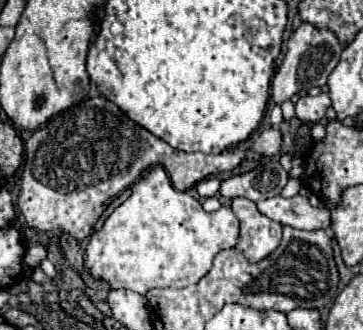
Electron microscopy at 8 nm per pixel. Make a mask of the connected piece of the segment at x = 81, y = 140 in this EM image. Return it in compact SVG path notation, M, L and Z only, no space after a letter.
M97 96L61 112L47 122L47 128L35 130L25 142L25 168L17 204L31 228L41 232L61 228L73 238L83 240L91 234L107 200L135 184L149 168L165 168L177 190L189 190L199 180L233 170L243 160L243 150L225 150L217 156L175 150L127 118L111 100Z

